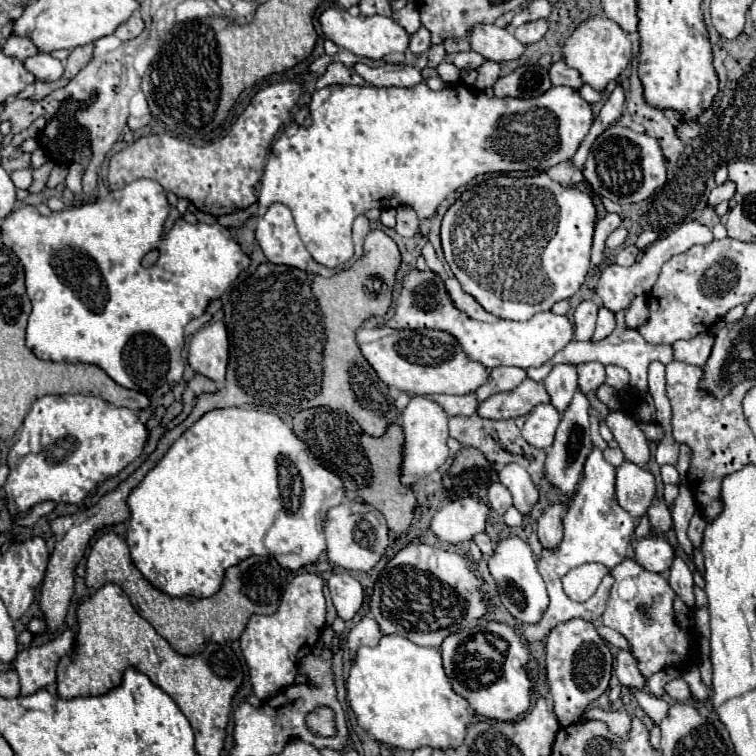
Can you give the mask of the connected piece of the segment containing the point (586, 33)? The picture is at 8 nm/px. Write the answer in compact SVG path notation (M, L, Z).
M592 15L590 19L576 25L574 33L566 39L562 47L562 59L568 67L576 69L580 73L580 79L588 83L596 91L604 91L606 85L620 77L620 73L628 67L632 57L632 43L622 31L618 23L604 15Z

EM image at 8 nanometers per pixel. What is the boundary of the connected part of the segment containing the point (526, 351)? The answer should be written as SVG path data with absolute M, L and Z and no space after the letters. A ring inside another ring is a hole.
M412 269L402 279L402 291L396 299L396 313L386 319L378 327L396 327L396 329L438 329L454 335L466 353L468 359L482 363L486 369L494 369L498 365L514 365L514 367L540 367L548 359L552 359L570 339L572 325L564 315L554 315L550 311L536 313L528 321L508 321L498 319L496 323L482 323L470 319L464 311L456 309L448 291L444 287L444 279L432 271Z

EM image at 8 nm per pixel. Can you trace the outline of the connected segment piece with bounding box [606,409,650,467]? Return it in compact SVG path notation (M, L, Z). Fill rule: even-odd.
M616 409L606 415L606 425L610 427L614 439L618 441L624 457L640 467L646 467L646 463L650 459L648 439L644 437L636 419L632 419L632 415Z

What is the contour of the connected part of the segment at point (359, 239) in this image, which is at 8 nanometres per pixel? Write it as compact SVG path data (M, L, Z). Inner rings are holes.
M358 215L356 221L354 221L354 227L352 227L352 239L354 239L356 253L354 253L354 257L352 257L348 263L342 265L342 269L344 269L344 267L350 267L350 265L362 255L362 243L364 243L364 237L368 235L368 231L370 231L370 221L368 221L364 215Z

